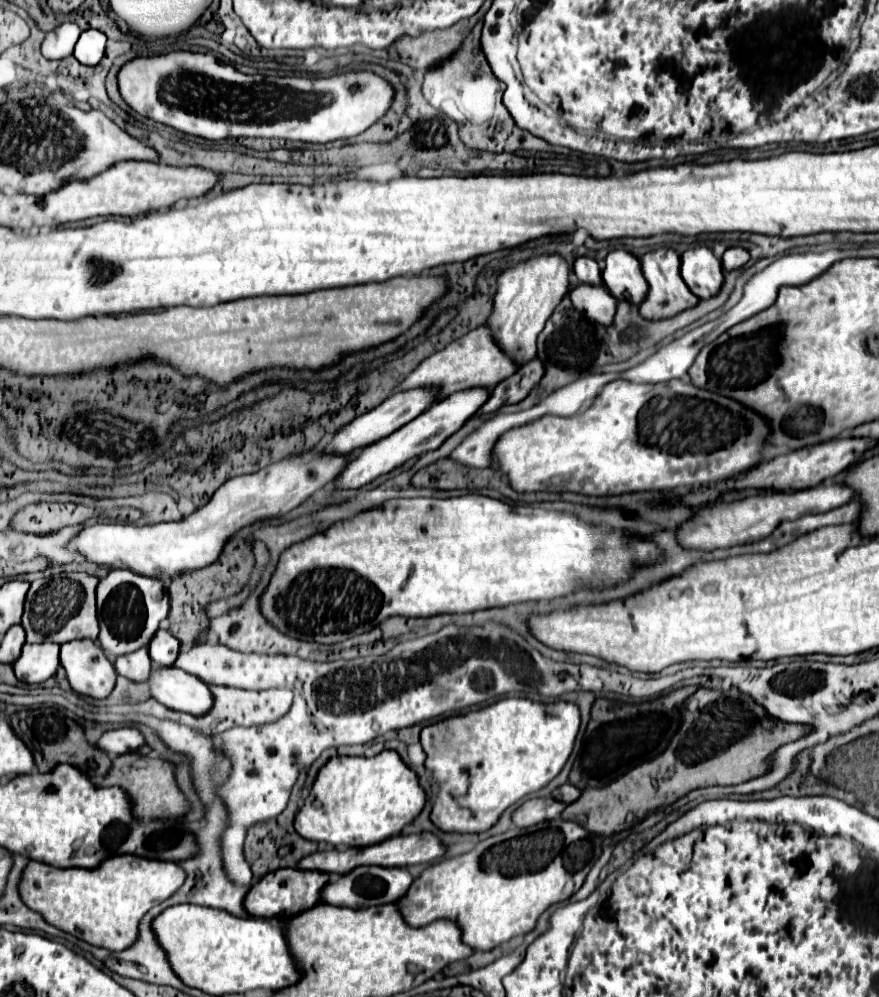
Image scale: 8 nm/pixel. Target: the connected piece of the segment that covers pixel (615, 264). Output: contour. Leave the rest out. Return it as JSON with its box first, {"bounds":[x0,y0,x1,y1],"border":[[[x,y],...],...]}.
{"bounds":[602,250,648,306],"border":[[[614,250],[606,256],[602,280],[610,294],[618,300],[638,306],[646,298],[648,282],[644,280],[640,260],[626,250]]]}

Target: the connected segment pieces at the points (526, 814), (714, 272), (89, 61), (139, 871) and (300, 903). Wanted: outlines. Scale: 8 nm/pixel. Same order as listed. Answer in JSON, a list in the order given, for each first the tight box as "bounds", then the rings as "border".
[{"bounds":[512,798,566,828],"border":[[[532,798],[512,812],[512,822],[516,828],[528,828],[552,818],[558,818],[566,806],[552,798]]]},{"bounds":[682,246,724,300],"border":[[[706,246],[690,248],[682,254],[682,278],[700,300],[708,300],[724,284],[722,262]]]},{"bounds":[74,30,106,66],"border":[[[84,30],[80,34],[80,40],[76,42],[74,56],[80,64],[96,66],[104,56],[104,48],[106,48],[106,36],[100,30]]]},{"bounds":[18,854,184,952],"border":[[[134,854],[110,856],[92,870],[58,870],[48,864],[28,862],[18,884],[18,894],[22,902],[30,910],[40,912],[48,924],[92,946],[118,952],[136,940],[138,920],[144,912],[170,898],[184,884],[184,878],[184,870],[174,862],[148,860]]]},{"bounds":[244,868,328,918],"border":[[[280,868],[276,872],[268,872],[256,884],[252,884],[244,898],[244,910],[254,918],[292,918],[320,902],[320,888],[324,888],[324,882],[328,882],[328,874],[324,872],[308,872],[298,868]]]}]

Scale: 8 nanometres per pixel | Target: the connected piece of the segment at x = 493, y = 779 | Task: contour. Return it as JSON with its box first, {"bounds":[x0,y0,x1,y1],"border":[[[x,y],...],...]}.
{"bounds":[422,698,578,834],"border":[[[502,698],[482,710],[422,728],[426,770],[438,788],[430,820],[442,832],[470,834],[492,828],[508,806],[558,776],[572,752],[578,728],[576,704],[540,704],[526,698]]]}

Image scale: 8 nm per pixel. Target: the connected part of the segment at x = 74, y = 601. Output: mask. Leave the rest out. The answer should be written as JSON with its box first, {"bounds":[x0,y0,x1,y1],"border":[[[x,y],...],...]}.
{"bounds":[22,572,98,644],"border":[[[62,572],[52,578],[32,582],[26,604],[22,626],[26,630],[26,642],[56,642],[64,644],[70,640],[96,640],[98,618],[96,618],[96,584],[98,578],[86,572]]]}

